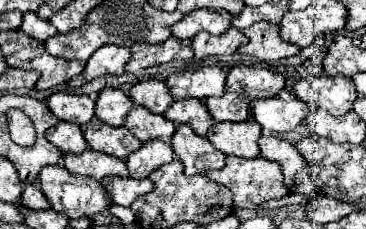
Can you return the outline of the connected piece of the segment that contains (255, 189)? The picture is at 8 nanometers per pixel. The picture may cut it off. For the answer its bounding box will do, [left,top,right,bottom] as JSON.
[206,156,288,208]

